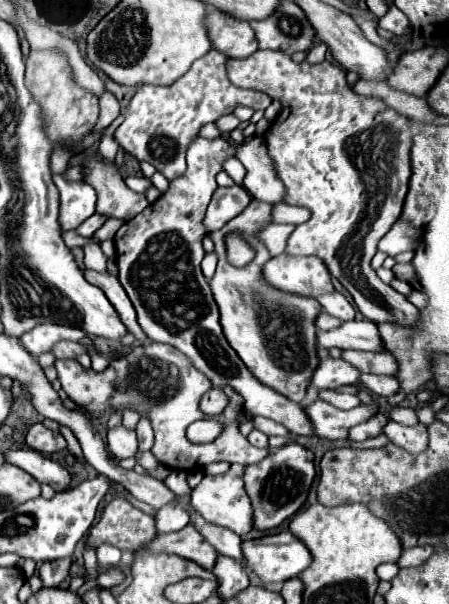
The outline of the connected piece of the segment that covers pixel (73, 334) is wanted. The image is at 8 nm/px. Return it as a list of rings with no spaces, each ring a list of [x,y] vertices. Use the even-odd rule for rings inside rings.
[[[46,323],[46,325],[36,325],[34,329],[26,331],[20,337],[20,343],[24,345],[24,349],[28,349],[28,353],[32,353],[32,357],[38,357],[40,353],[50,351],[52,345],[62,341],[62,339],[66,339],[66,341],[80,341],[82,337],[86,337],[86,333],[80,331],[78,327]]]

